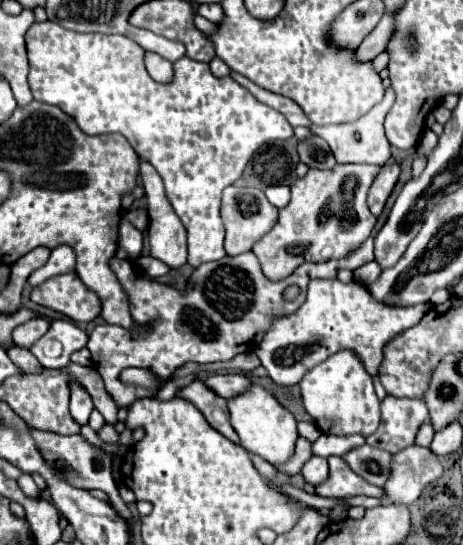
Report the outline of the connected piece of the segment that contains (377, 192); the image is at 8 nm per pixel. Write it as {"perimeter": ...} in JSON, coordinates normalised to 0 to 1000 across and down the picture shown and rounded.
{"perimeter":[[[827,303],[819,321],[810,325],[801,347],[797,347],[797,361],[793,361],[793,376],[797,376],[797,387],[819,398],[823,394],[823,383],[849,347],[849,339],[857,336],[857,325],[862,325],[862,303]]]}

